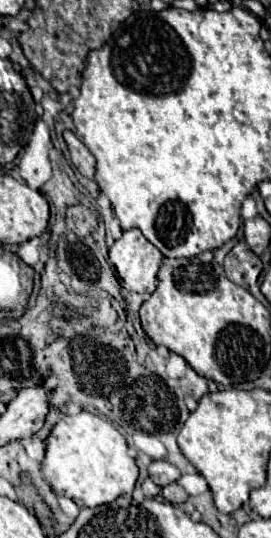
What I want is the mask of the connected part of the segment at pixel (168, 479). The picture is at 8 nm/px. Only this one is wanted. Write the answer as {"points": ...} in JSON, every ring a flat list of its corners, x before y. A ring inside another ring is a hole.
{"points":[[153,461,149,465,149,477,159,485,159,487,165,487,173,481,177,481,181,477,179,469,167,461]]}

